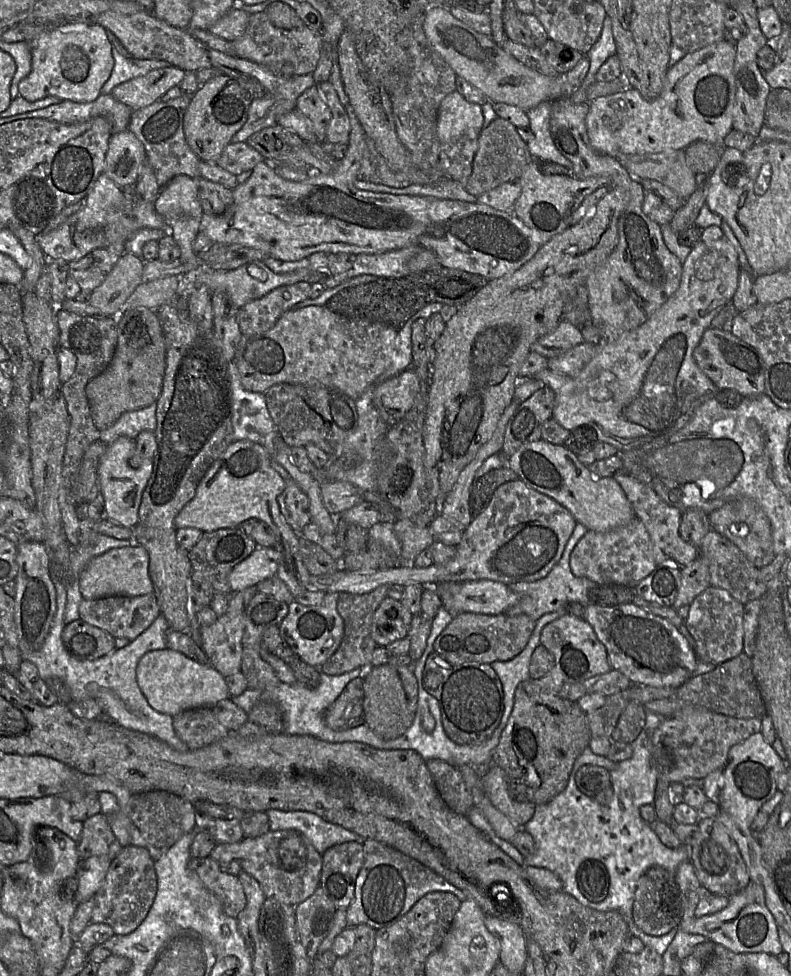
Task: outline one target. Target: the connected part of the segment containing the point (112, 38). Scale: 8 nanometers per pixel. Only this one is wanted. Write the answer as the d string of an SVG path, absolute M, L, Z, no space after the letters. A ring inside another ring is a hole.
M107 30L107 37L111 43L114 64L109 78L101 88L100 94L111 94L116 86L126 81L170 65L162 60L137 59L125 49L117 37L109 30Z

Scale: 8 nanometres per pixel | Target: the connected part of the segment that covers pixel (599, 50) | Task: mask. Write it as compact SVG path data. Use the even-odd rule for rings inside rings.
M607 15L603 22L599 39L587 52L590 66L586 78L582 85L576 88L570 96L574 102L583 102L586 90L596 82L596 73L604 62L612 55L616 54L616 44L612 33L612 21Z

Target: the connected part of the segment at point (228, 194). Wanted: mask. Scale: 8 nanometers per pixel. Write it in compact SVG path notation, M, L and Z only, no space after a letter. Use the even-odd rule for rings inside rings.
M198 178L198 197L203 214L221 215L233 204L233 192L222 184Z

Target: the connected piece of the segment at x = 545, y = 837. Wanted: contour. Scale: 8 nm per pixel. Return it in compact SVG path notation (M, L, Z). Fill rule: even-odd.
M647 712L646 723L637 739L632 743L633 754L630 758L616 763L607 756L595 754L589 745L576 759L565 790L547 804L536 805L534 816L524 828L530 833L536 843L536 850L523 861L523 866L536 866L554 872L563 881L563 891L572 895L582 905L598 911L616 911L624 918L632 935L639 937L644 944L664 955L669 944L678 931L678 926L668 933L654 936L642 932L633 918L635 893L640 877L652 866L661 866L676 871L678 866L690 859L690 849L686 845L669 848L662 843L656 832L646 822L640 813L640 808L653 804L655 797L658 772L652 762L653 734L664 718L654 712ZM584 765L602 766L611 771L613 798L609 804L603 805L583 793L577 786L576 773Z

